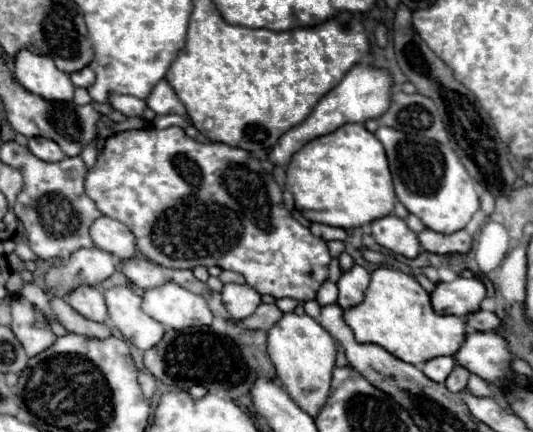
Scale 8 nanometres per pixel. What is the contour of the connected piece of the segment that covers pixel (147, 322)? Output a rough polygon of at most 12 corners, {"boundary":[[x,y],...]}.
{"boundary":[[130,286],[104,292],[110,322],[138,350],[164,326],[142,310]]}

